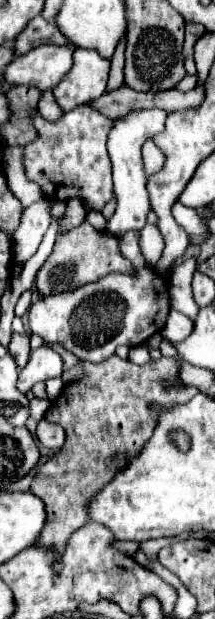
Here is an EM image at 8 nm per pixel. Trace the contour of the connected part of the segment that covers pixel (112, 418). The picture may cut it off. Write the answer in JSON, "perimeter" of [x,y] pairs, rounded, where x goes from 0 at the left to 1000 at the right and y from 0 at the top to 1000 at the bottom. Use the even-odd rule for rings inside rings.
{"perimeter":[[[526,574],[479,586],[386,586],[386,593],[386,612],[302,622],[293,635],[209,667],[209,677],[256,680],[302,693],[302,719],[172,758],[144,780],[144,796],[209,813],[219,826],[219,845],[181,861],[163,884],[237,884],[256,890],[256,926],[293,916],[284,897],[312,871],[405,845],[405,806],[507,780],[702,706],[730,683],[730,667],[702,664],[702,651],[805,658],[814,651],[870,651],[926,635],[916,625],[823,625],[823,583],[777,577],[647,593]],[[767,609],[805,619],[786,632],[758,628]]]}

